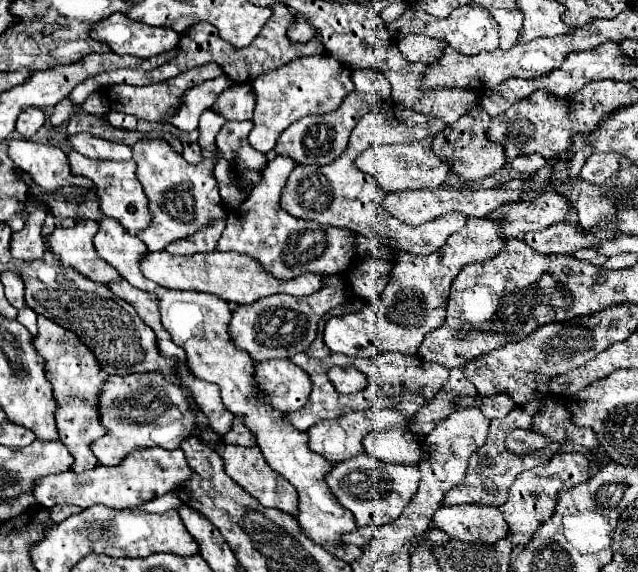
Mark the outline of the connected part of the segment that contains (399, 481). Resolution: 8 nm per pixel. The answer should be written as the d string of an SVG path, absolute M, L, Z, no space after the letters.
M357 454L349 460L343 460L341 464L333 464L325 476L325 482L329 484L339 504L353 512L357 526L383 526L393 522L403 512L403 508L417 492L419 478L417 464L387 464L369 454Z

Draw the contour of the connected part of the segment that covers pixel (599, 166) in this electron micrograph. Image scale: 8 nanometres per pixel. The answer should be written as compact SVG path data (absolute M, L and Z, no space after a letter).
M591 154L581 170L581 178L591 184L603 186L605 180L619 168L619 164L621 164L619 154Z

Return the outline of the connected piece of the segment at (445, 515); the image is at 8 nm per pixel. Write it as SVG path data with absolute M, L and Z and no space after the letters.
M479 504L437 508L437 512L433 514L433 528L445 532L455 540L485 544L495 544L507 534L507 524L499 508Z

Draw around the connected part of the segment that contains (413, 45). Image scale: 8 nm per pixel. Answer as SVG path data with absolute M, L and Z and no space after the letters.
M405 36L399 40L399 50L401 54L413 64L413 62L423 62L423 64L433 64L443 56L443 48L447 44L443 40L435 40L429 36Z

